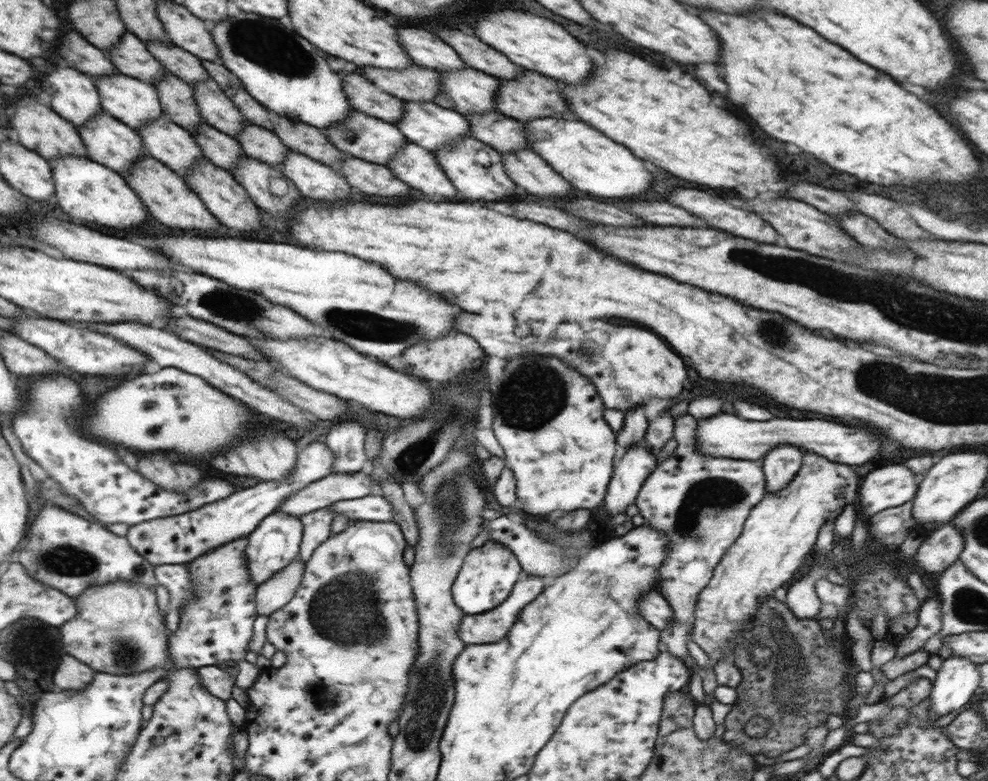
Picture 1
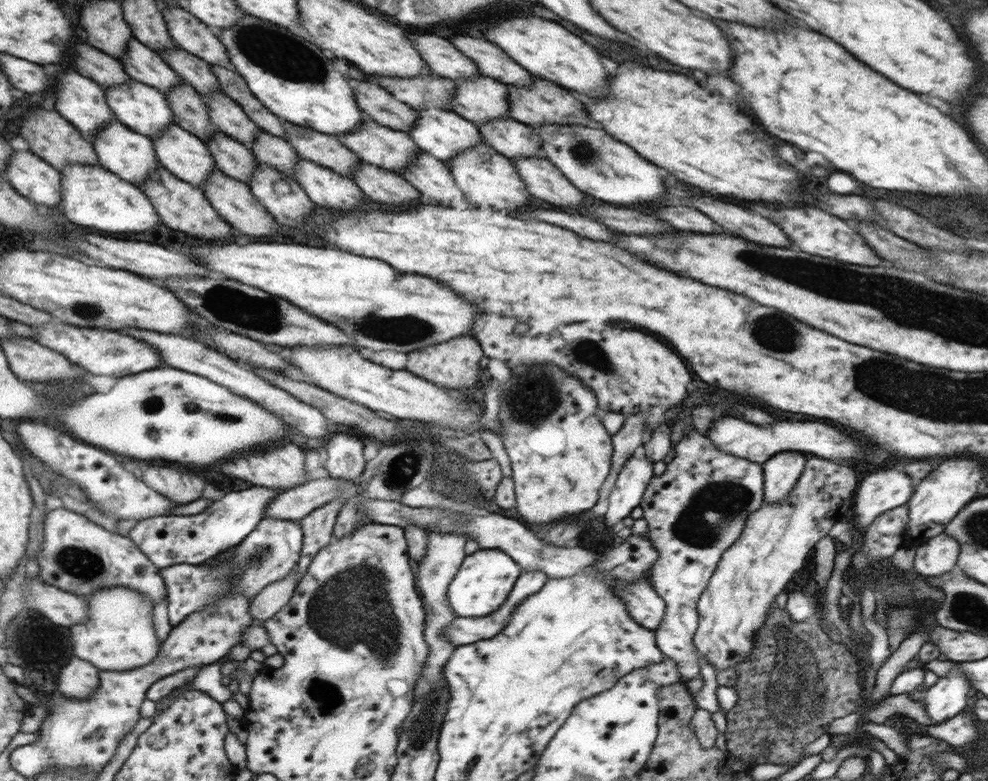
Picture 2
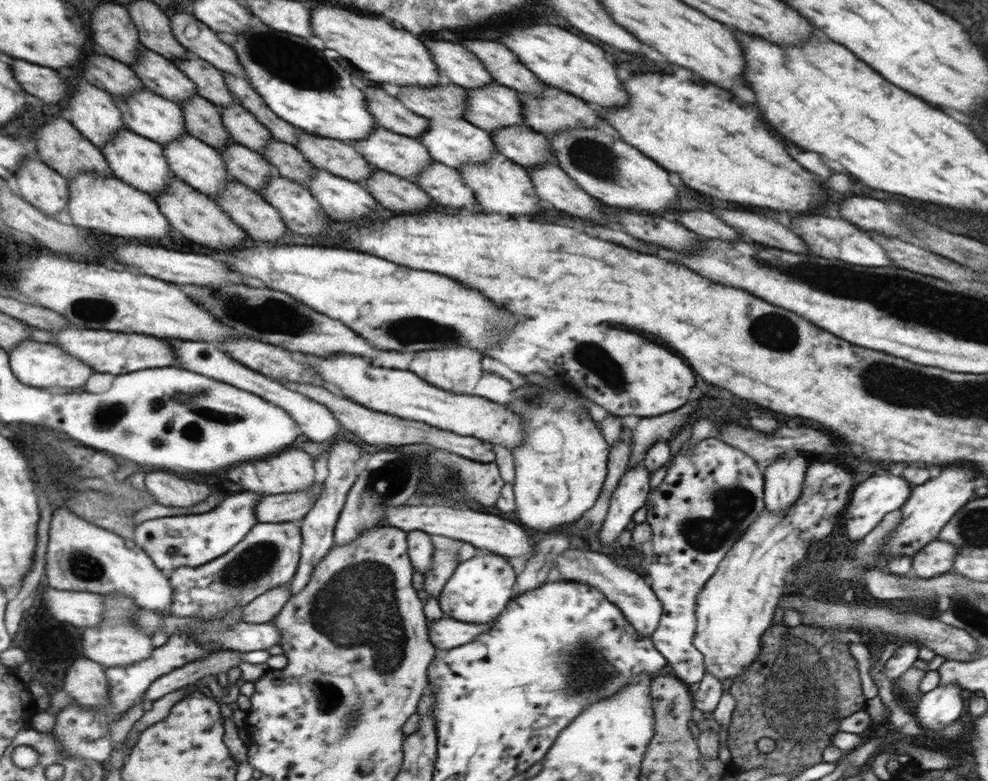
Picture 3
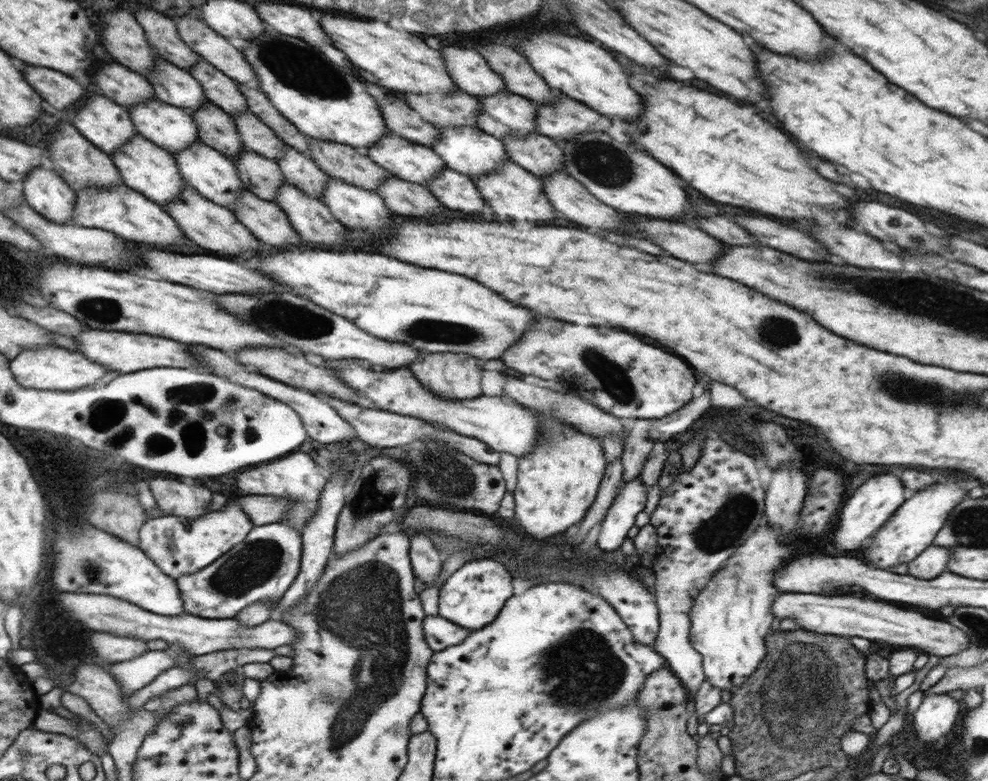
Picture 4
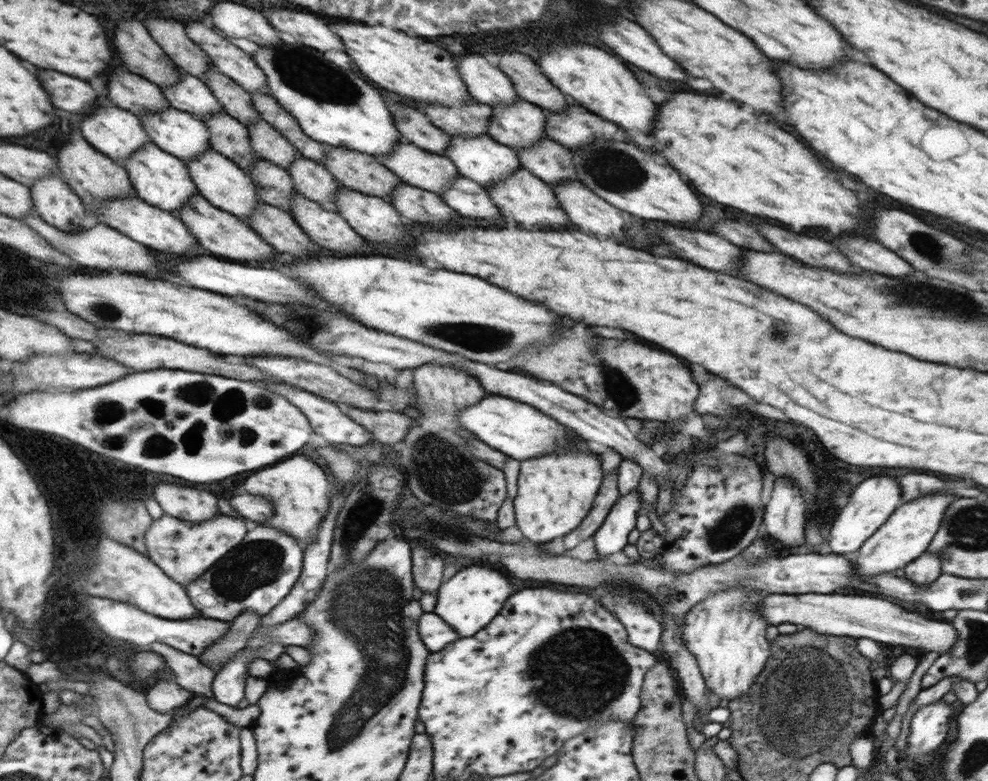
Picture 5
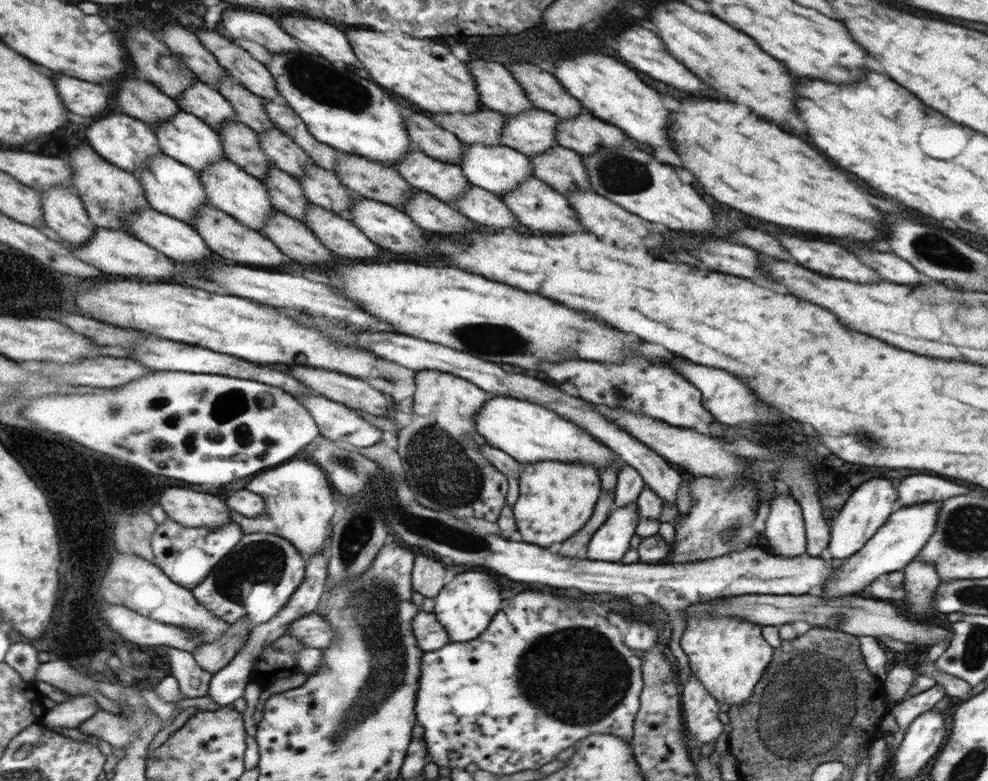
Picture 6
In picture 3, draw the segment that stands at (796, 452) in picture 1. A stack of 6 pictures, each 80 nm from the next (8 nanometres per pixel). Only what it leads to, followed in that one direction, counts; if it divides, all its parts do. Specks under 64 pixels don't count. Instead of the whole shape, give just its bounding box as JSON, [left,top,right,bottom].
[763,456,806,513]

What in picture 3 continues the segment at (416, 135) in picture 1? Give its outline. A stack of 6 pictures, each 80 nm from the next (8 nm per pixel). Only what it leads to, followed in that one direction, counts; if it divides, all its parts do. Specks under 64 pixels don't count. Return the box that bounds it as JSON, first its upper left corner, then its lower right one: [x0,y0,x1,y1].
[419,118,498,169]

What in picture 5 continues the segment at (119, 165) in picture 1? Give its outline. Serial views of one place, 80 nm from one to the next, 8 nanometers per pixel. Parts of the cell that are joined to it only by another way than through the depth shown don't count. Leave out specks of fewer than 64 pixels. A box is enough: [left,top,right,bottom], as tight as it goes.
[122,142,198,213]

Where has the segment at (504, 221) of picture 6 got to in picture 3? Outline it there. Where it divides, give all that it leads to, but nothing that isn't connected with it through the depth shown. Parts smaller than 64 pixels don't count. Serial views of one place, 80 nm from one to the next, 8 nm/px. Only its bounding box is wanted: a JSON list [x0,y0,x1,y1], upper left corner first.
[412,161,478,210]

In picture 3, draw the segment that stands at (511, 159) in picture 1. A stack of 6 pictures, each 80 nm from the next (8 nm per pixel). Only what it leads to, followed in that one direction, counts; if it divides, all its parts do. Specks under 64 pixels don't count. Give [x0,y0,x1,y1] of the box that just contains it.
[527,163,604,222]

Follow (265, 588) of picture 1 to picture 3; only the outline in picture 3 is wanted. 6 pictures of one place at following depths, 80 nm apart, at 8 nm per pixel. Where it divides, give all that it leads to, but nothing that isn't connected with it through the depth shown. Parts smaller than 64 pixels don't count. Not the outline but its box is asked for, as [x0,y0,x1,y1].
[240,584,290,624]

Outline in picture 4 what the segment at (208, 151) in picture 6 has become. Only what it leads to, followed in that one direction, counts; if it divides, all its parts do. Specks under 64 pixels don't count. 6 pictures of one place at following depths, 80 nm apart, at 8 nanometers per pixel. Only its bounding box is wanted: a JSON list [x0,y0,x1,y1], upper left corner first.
[126,98,200,154]

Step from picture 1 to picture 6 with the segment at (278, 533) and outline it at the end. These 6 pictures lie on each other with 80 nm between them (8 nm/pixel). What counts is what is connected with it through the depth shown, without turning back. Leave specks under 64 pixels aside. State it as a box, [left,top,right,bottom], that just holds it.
[193,532,306,626]

